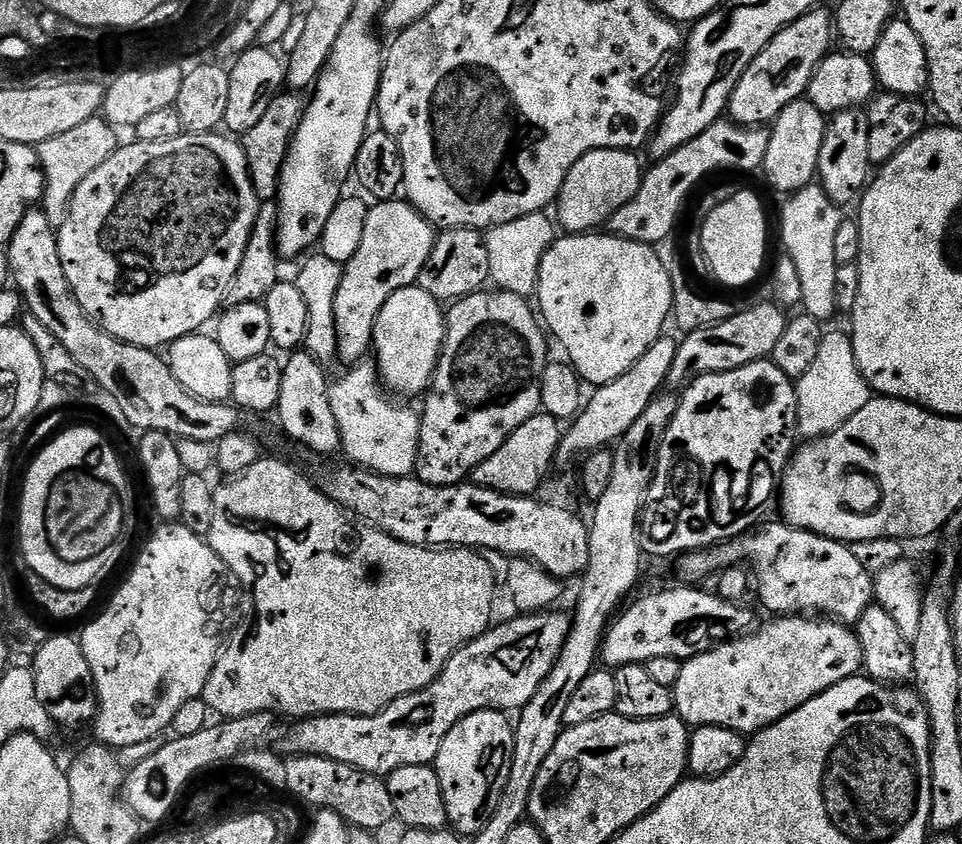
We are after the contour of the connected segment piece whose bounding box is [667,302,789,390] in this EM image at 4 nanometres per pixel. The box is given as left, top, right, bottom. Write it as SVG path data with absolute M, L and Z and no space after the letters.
M769 302L769 304L756 304L749 312L737 311L721 324L687 333L683 337L684 341L681 339L677 343L674 366L670 366L667 387L680 390L697 376L738 370L750 362L769 359L774 346L778 346L778 338L782 338L782 330L786 330L788 322L789 317L785 309L775 302Z

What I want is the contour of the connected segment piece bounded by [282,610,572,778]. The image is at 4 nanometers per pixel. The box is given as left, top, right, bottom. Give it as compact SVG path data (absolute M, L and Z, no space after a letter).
M545 610L531 614L516 614L513 620L505 624L497 623L483 632L477 640L463 644L448 659L446 666L438 674L430 686L417 692L406 694L390 706L372 716L351 716L349 712L334 712L327 716L309 716L295 721L292 729L287 729L282 744L292 754L301 756L321 756L334 762L346 762L346 766L354 766L363 772L369 772L381 778L387 778L394 770L402 766L431 765L438 754L438 746L442 746L442 738L450 734L454 726L462 718L475 712L485 710L519 710L524 708L534 694L538 694L538 686L546 682L550 670L556 665L556 659L562 654L566 638L572 629L569 613Z

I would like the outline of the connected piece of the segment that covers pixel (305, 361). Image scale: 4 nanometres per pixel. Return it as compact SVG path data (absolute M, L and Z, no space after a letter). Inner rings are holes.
M306 350L291 353L282 364L282 390L278 393L274 412L280 415L284 432L294 443L320 456L332 456L341 451L340 431L330 406L330 376L324 373L324 368L325 365Z

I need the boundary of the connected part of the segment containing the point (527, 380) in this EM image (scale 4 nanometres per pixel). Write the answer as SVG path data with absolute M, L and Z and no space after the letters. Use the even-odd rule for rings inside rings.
M481 290L457 300L446 312L444 348L432 375L432 386L423 397L424 412L422 408L419 417L420 449L414 476L430 486L450 486L467 481L473 470L486 462L486 458L490 458L490 454L494 454L494 450L498 450L526 418L534 418L541 411L542 370L550 362L549 337L533 305L525 297L503 290L488 291Z

